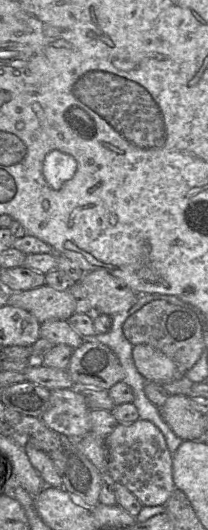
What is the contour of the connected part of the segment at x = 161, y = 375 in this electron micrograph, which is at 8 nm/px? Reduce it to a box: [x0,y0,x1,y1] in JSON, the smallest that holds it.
[132,345,185,385]

